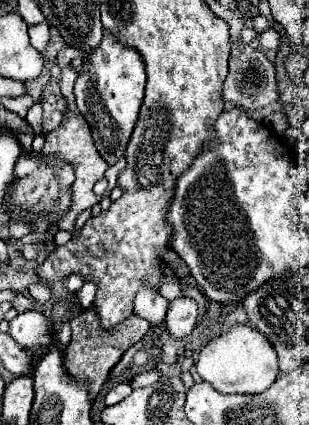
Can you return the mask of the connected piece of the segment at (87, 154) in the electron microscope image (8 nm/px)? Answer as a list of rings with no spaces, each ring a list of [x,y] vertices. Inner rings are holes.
[[[67,66],[67,68],[61,70],[61,82],[59,82],[59,84],[61,84],[61,92],[63,92],[63,96],[65,96],[65,100],[67,100],[67,112],[63,114],[61,126],[57,126],[55,130],[51,130],[51,132],[45,134],[45,144],[43,144],[43,150],[41,150],[41,154],[45,154],[45,156],[49,156],[49,154],[51,154],[51,156],[59,156],[63,162],[69,162],[69,164],[75,166],[75,184],[71,186],[73,206],[71,206],[71,210],[59,220],[59,228],[61,228],[61,230],[67,230],[67,232],[73,232],[73,230],[75,230],[75,220],[77,220],[77,216],[79,216],[83,210],[93,208],[93,206],[101,200],[101,196],[97,196],[97,194],[93,192],[93,186],[95,186],[95,182],[97,182],[99,178],[103,178],[105,170],[109,168],[109,164],[101,158],[101,154],[97,152],[97,148],[95,148],[95,144],[93,144],[93,136],[91,136],[91,128],[89,128],[87,120],[83,118],[83,114],[81,114],[79,108],[75,106],[75,94],[73,94],[73,84],[75,84],[75,80],[77,80],[77,72],[75,72],[71,66]]]

